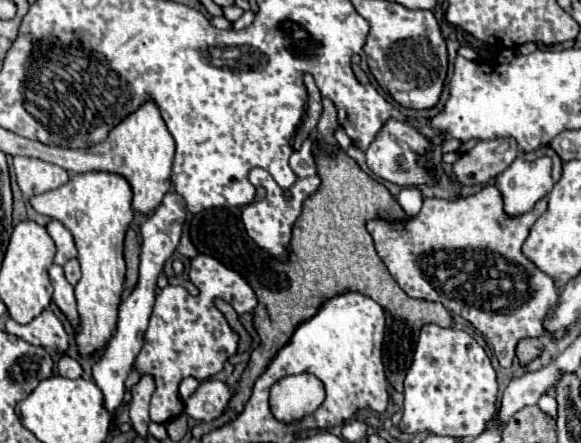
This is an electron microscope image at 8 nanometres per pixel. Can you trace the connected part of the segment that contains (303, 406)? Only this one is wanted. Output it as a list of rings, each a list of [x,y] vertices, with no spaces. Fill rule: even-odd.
[[[290,375],[270,389],[270,409],[280,421],[296,421],[318,409],[324,401],[322,381],[314,375]]]

